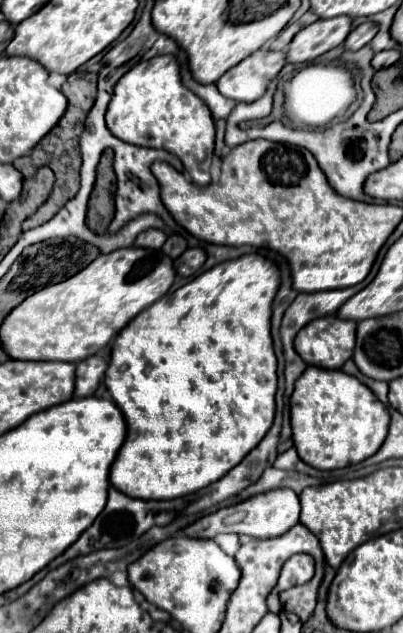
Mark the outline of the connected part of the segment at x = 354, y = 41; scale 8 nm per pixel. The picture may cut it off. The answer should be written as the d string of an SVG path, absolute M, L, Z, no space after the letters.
M363 22L363 24L359 24L359 26L353 28L351 34L347 36L345 48L347 48L347 50L353 50L353 52L359 50L359 48L363 48L365 44L369 44L369 42L375 38L377 30L379 30L379 26L377 26L375 22Z

